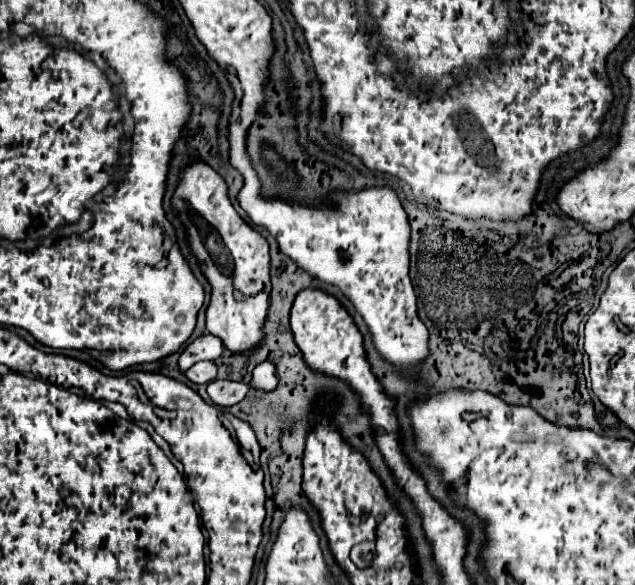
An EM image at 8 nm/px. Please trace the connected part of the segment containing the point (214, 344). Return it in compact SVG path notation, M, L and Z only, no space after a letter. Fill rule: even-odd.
M202 334L184 348L184 352L180 354L180 362L182 368L190 368L200 360L216 360L220 356L222 356L222 340L212 334Z

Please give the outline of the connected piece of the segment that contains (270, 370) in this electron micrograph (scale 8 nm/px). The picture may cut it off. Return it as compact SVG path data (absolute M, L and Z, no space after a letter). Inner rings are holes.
M262 360L260 364L256 364L254 372L252 372L251 388L272 392L278 386L278 372L276 372L276 364L270 360Z

